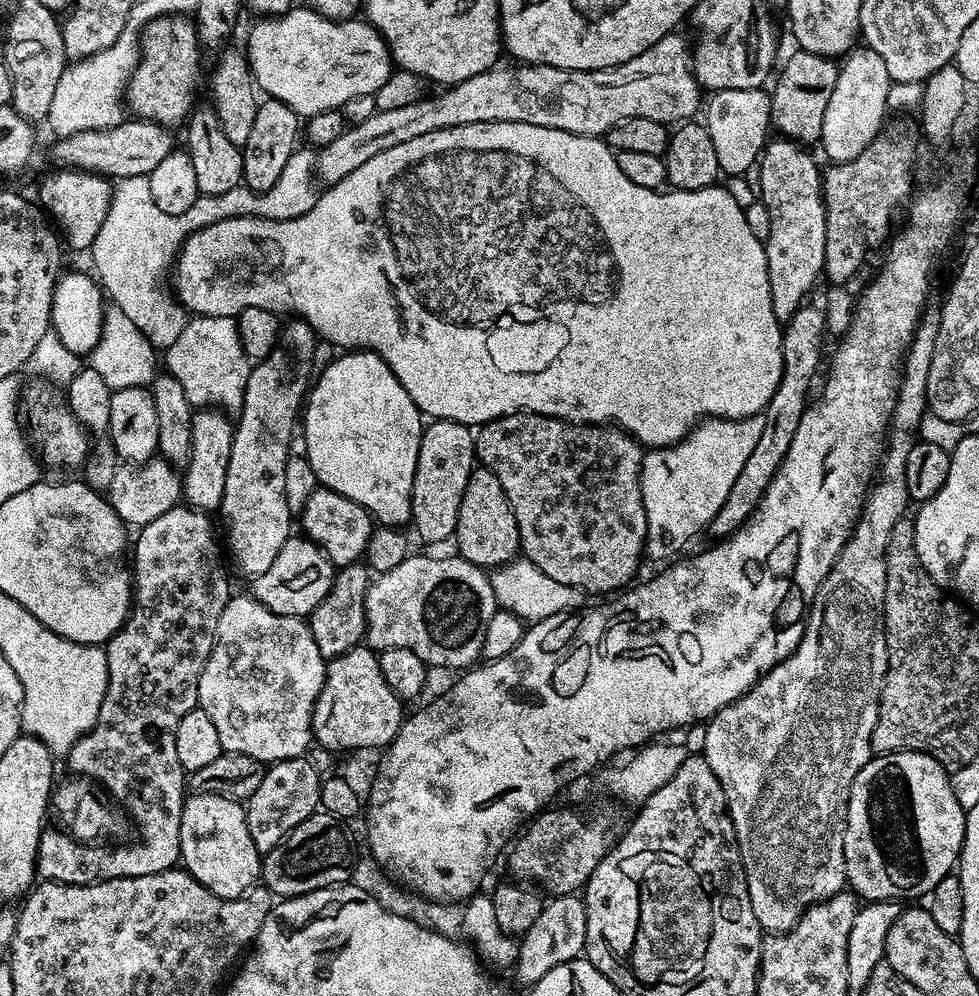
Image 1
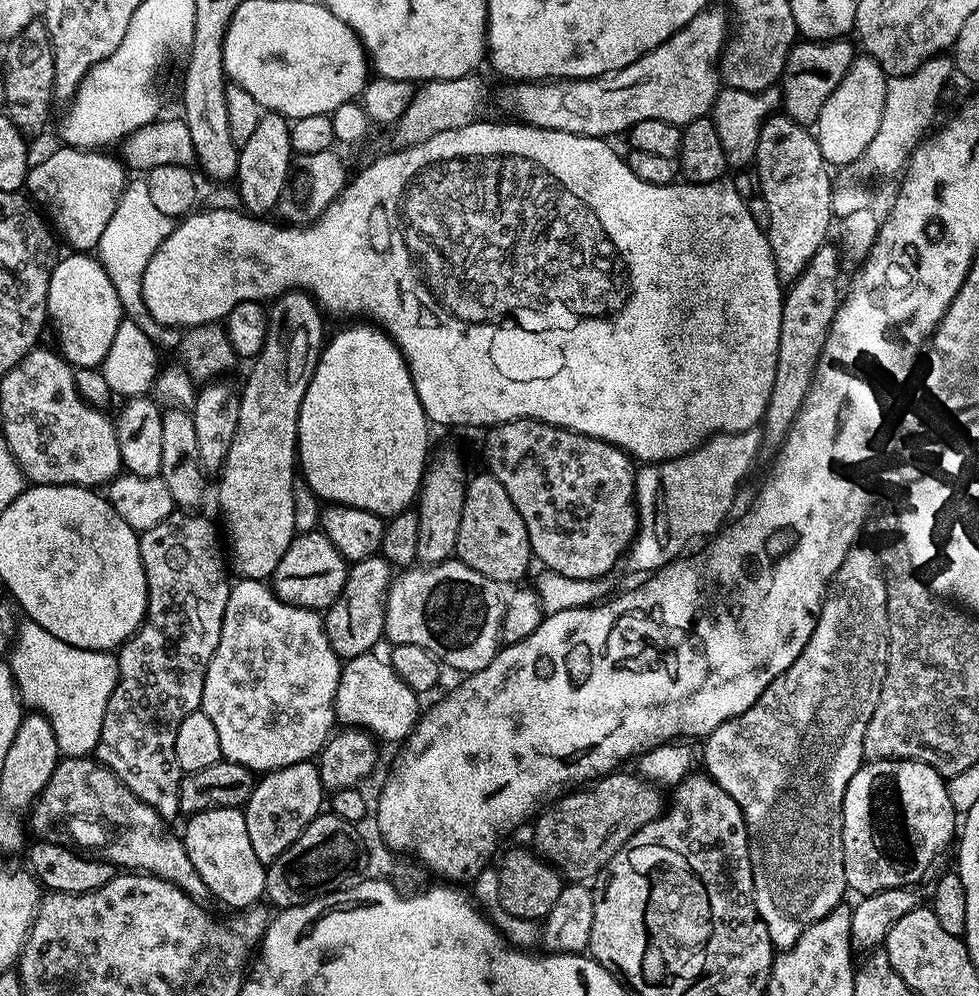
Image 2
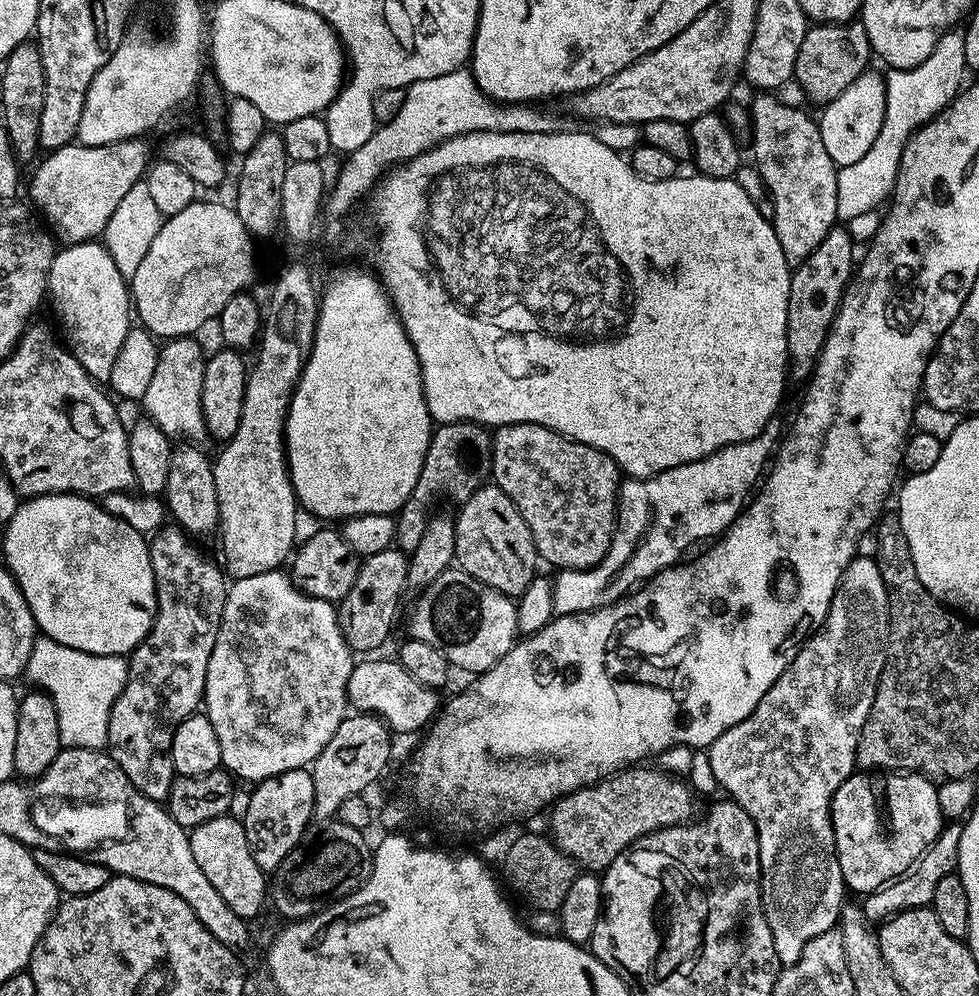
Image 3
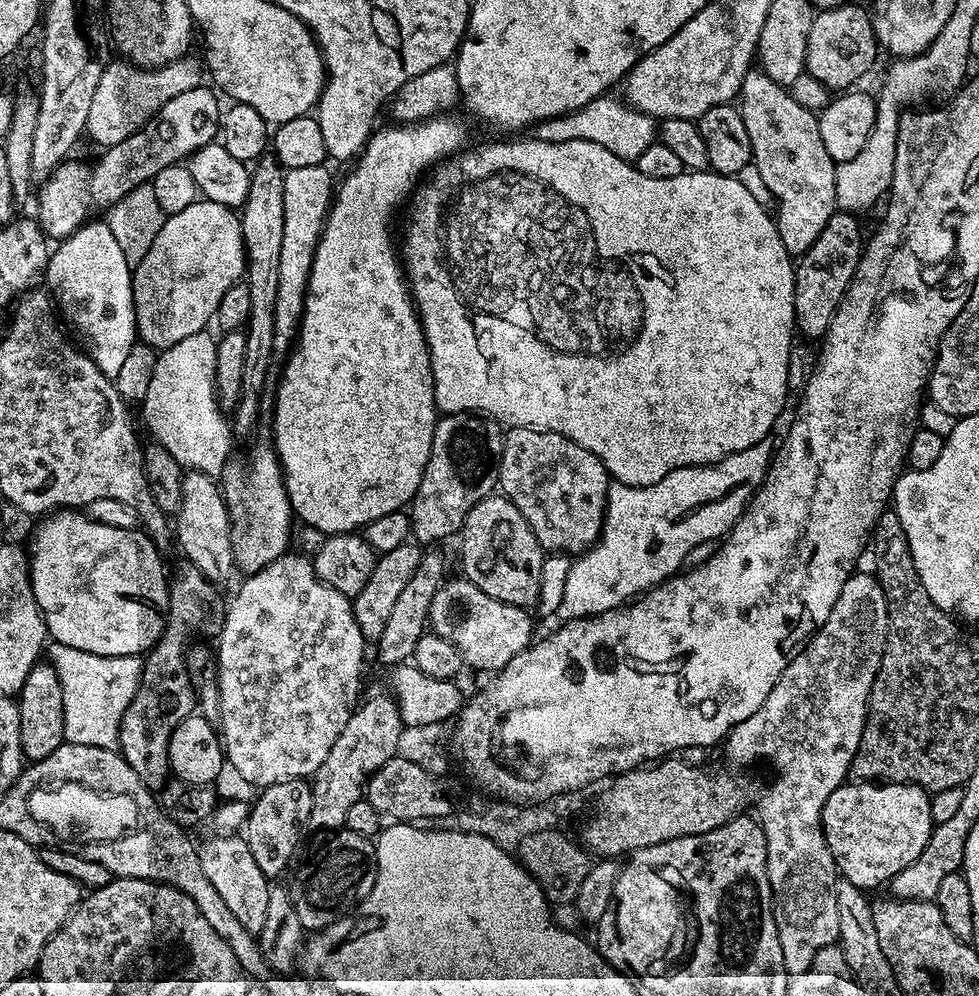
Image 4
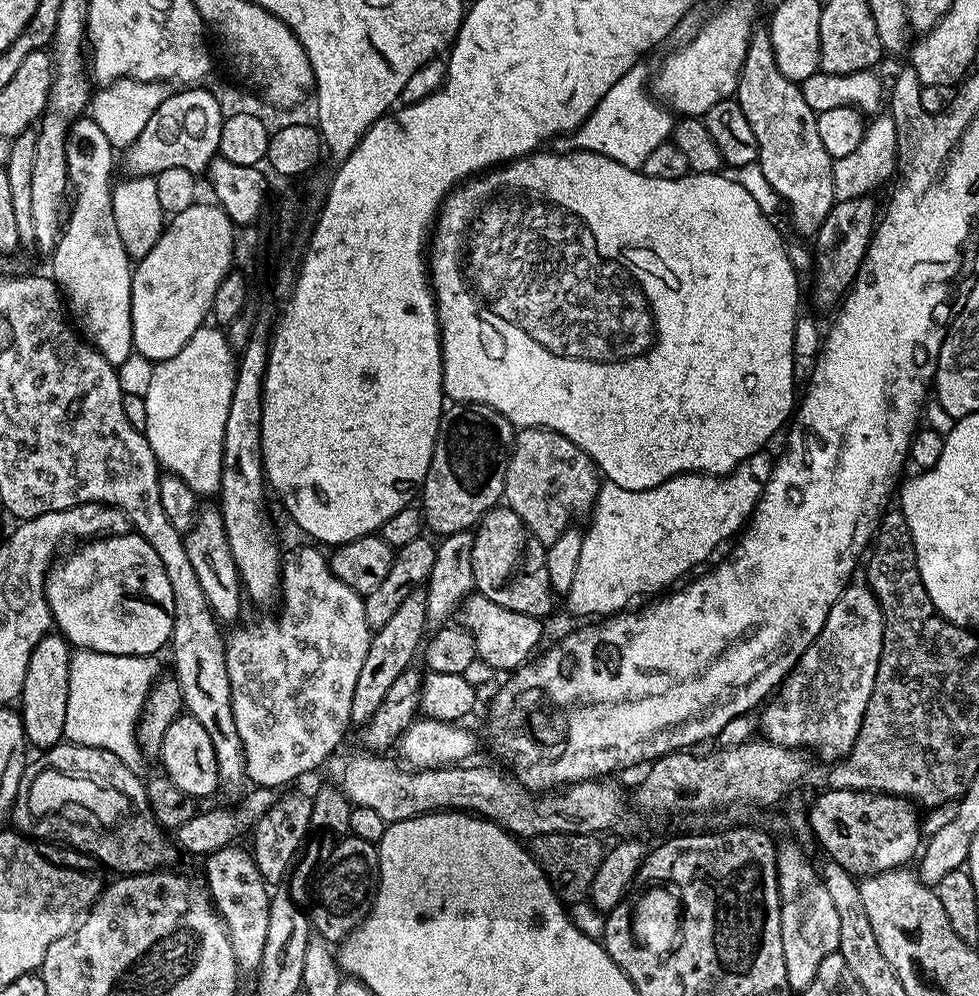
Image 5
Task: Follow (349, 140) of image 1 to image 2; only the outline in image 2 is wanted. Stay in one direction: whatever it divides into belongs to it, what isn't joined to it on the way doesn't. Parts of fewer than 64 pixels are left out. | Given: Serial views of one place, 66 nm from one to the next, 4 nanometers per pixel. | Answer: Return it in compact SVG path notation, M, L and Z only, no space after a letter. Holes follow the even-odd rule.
M715 6L699 12L689 24L678 29L666 42L662 42L652 52L630 62L617 72L607 72L605 76L595 76L589 80L522 80L504 82L500 88L500 104L508 112L513 112L521 124L533 124L535 128L549 128L559 132L569 132L579 136L599 136L612 138L615 132L627 133L638 122L658 118L662 122L686 125L691 120L707 117L712 104L722 89L718 71L720 54L730 35L730 16Z

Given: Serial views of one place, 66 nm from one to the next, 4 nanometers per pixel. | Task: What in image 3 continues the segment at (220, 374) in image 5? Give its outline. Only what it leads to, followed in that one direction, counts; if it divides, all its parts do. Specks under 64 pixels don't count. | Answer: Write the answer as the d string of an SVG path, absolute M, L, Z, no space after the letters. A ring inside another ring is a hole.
M177 336L160 348L158 366L150 377L150 386L142 401L147 419L165 432L170 438L187 438L192 442L205 439L204 419L202 418L202 376L206 352L192 336ZM180 436L180 437L176 437Z

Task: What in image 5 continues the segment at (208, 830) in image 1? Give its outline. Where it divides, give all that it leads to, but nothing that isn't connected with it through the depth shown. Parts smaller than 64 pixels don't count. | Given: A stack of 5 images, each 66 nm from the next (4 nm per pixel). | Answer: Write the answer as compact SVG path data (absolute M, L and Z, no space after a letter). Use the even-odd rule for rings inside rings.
M221 846L203 861L206 891L228 932L228 941L234 950L237 969L241 973L255 973L262 962L266 930L269 929L268 905L270 888L265 884L251 851L236 846Z

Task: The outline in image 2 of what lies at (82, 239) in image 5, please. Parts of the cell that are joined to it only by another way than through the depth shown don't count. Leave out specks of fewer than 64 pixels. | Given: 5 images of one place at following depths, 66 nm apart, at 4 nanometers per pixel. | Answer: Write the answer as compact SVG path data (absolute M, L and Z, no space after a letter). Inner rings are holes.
M68 254L65 260L64 257L57 259L50 274L48 318L60 339L58 351L73 369L99 369L103 365L106 354L110 354L110 346L114 346L122 309L118 290L114 290L110 274L106 274L95 255Z

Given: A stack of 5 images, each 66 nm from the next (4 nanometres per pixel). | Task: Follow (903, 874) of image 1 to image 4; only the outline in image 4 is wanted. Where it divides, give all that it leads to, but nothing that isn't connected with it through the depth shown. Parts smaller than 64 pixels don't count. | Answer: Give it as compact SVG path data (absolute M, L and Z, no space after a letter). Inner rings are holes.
M845 782L838 790L834 790L834 794L830 794L830 798L826 798L820 825L826 838L826 846L830 846L837 873L854 886L873 890L879 884L880 887L887 885L894 874L898 874L898 870L906 870L906 866L910 866L910 862L914 862L914 858L918 858L918 854L926 850L926 842L934 827L932 801L929 793L917 784Z

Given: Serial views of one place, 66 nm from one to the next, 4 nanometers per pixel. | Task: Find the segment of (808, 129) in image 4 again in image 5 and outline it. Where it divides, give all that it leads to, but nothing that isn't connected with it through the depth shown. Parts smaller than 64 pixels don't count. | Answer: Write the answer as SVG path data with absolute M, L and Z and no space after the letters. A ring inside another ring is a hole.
M753 31L746 58L742 62L740 81L734 98L742 106L742 114L746 114L750 130L754 130L754 138L760 151L758 163L762 173L786 208L788 204L789 210L792 211L793 226L802 235L815 237L822 222L826 222L826 214L830 214L833 204L837 201L833 159L830 154L826 154L826 146L822 146L816 121L818 114L807 105L801 85L786 78L786 74L778 70L774 46L767 31Z

